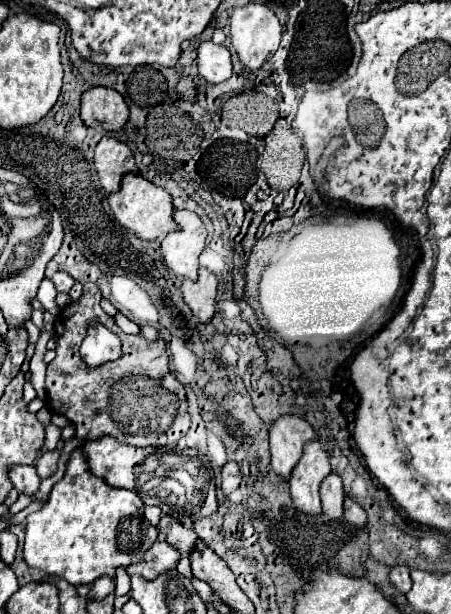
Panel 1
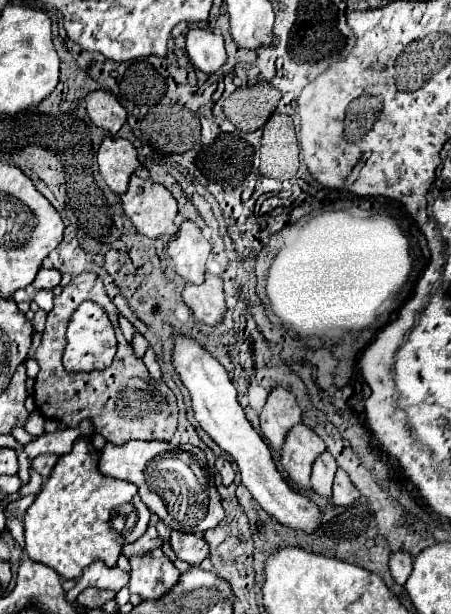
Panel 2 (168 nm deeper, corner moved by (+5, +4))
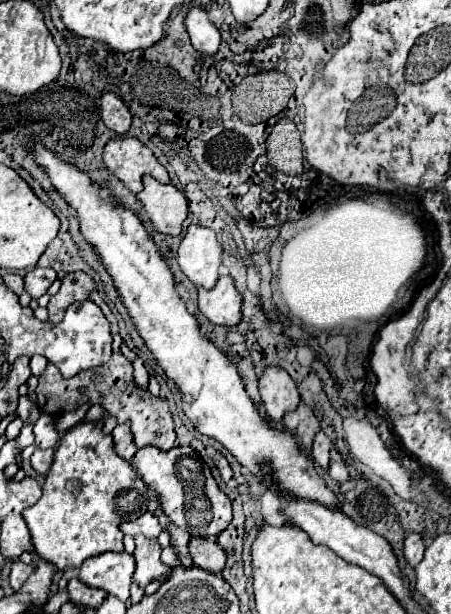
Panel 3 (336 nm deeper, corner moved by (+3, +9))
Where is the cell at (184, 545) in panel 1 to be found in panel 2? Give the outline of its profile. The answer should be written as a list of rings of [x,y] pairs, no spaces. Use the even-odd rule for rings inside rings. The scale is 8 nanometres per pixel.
[[[172,532],[170,536],[170,544],[172,550],[176,552],[176,556],[184,562],[188,562],[190,566],[200,566],[204,558],[210,556],[208,544],[202,538],[196,538],[192,534],[184,534],[184,532]]]

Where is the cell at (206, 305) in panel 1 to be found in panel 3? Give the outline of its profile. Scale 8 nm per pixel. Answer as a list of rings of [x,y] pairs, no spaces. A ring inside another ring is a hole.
[[[222,275],[212,289],[198,289],[198,309],[216,325],[234,327],[242,313],[242,295],[234,289],[234,281],[228,275]]]

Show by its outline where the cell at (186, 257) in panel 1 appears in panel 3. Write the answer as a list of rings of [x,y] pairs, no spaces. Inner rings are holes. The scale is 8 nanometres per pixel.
[[[190,225],[180,247],[178,265],[184,275],[204,289],[212,289],[218,279],[218,267],[222,259],[222,247],[216,241],[216,233],[202,225]]]

